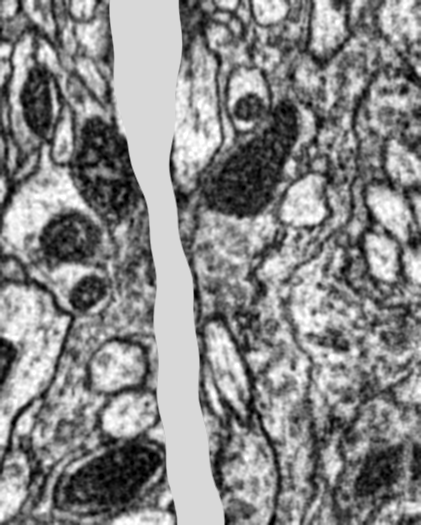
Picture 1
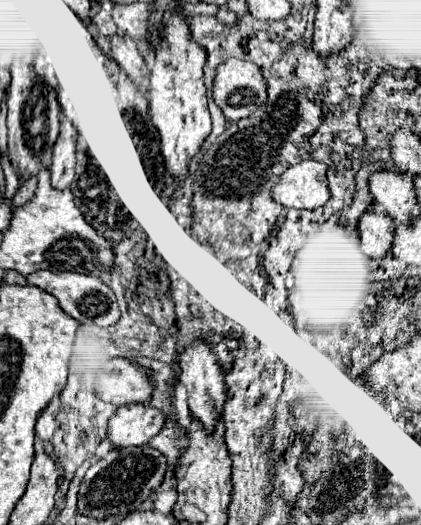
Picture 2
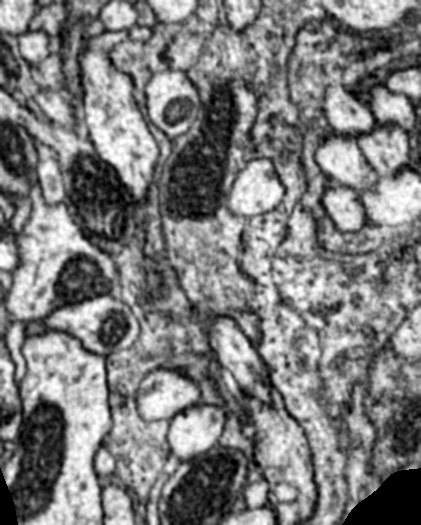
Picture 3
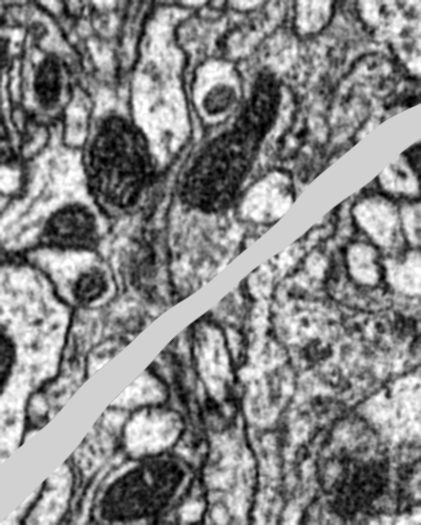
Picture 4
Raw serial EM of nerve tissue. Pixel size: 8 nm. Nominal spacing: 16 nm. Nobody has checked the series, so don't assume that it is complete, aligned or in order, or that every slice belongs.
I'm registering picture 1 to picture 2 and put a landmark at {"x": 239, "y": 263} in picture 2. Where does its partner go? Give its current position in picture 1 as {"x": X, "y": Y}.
{"x": 231, "y": 269}

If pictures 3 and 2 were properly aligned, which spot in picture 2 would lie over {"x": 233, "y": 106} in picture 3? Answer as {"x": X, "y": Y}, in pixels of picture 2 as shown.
{"x": 297, "y": 110}

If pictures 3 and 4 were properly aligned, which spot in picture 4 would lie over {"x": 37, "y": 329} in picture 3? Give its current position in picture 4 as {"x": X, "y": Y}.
{"x": 16, "y": 260}

